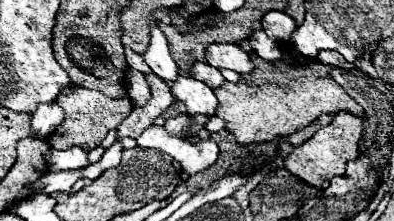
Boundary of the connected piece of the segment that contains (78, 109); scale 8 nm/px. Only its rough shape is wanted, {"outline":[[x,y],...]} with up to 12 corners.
{"outline":[[76,87],[60,95],[64,121],[54,149],[90,151],[132,111],[126,93],[110,99]]}

